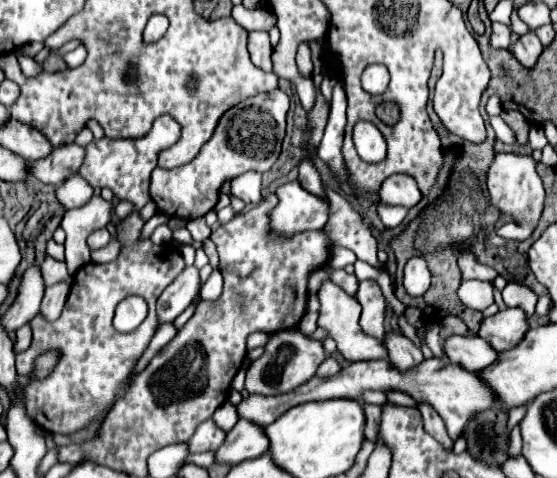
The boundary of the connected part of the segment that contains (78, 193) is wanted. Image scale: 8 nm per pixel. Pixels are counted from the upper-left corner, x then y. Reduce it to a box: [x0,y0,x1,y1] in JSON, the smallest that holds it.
[56,176,94,208]

